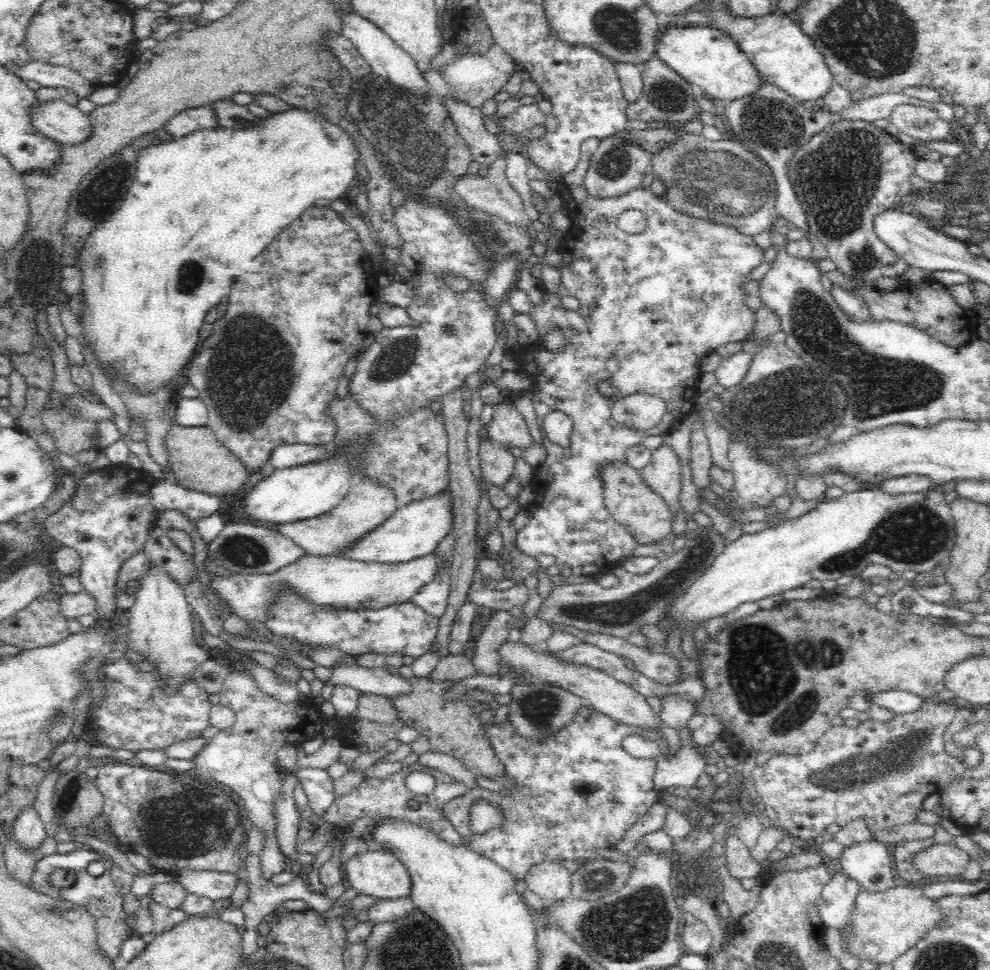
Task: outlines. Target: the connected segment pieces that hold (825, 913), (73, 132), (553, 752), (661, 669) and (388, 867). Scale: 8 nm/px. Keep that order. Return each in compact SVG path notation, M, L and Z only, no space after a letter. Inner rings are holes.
M843 871L836 872L824 886L815 905L824 927L846 930L861 886Z
M64 100L39 101L29 110L33 127L60 145L83 143L92 134L88 115Z
M586 706L580 708L574 716L572 724L568 725L568 728L556 732L554 738L550 738L548 742L537 742L536 740L529 740L517 734L514 726L510 723L502 724L483 724L484 731L486 731L486 737L488 741L492 743L492 749L494 749L494 755L504 763L504 769L506 769L506 779L514 782L514 788L507 788L507 793L500 793L500 791L491 792L488 789L479 787L478 785L473 788L469 788L462 796L456 797L444 804L442 813L445 818L452 824L452 827L458 832L458 835L464 838L464 841L468 841L467 846L474 852L500 852L500 854L480 854L488 859L494 861L498 866L502 867L505 871L508 871L516 880L522 880L528 874L531 866L538 864L539 862L552 862L558 860L572 860L579 863L592 859L600 858L596 855L598 848L610 848L616 847L620 840L623 840L624 834L632 828L632 826L642 818L643 814L658 800L659 791L655 788L653 783L654 774L656 773L656 766L658 759L652 758L635 758L632 757L623 748L623 740L626 736L632 736L634 734L641 734L642 731L638 728L629 726L628 724L621 724L603 713L597 712L594 708Z
M549 623L553 630L566 630L576 636L582 643L590 643L602 650L613 652L618 656L630 658L635 663L635 669L648 679L662 685L680 684L678 678L679 659L668 656L665 652L655 653L640 646L629 644L626 639L609 634L590 632L574 628L574 626Z
M363 847L349 858L343 869L344 883L356 888L359 894L376 898L395 899L409 896L412 881L406 867L393 855L384 850L368 851Z

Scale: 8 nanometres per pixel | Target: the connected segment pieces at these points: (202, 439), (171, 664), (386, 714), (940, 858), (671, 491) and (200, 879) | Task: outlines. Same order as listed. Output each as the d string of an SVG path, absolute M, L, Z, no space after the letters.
M173 422L166 434L164 447L168 451L168 467L172 475L176 475L176 484L188 490L224 497L243 488L248 480L250 472L244 463L220 444L214 431L206 425L185 427Z
M152 565L139 578L138 591L134 596L134 604L126 610L128 632L124 641L128 648L143 654L144 660L156 664L154 673L163 682L161 690L169 696L176 694L180 685L193 677L194 671L210 657L210 653L198 645L192 633L193 609L186 600L185 589L168 577L164 568Z
M366 693L360 694L357 716L375 724L394 724L400 720L400 715L390 699Z
M932 844L926 850L918 851L912 864L922 874L930 878L950 876L956 878L963 874L969 855L956 844Z
M662 443L658 448L651 451L651 461L648 466L640 470L640 475L670 507L672 520L676 520L678 508L680 508L679 495L681 492L680 457L676 451Z
M182 869L177 872L176 879L188 893L205 896L213 901L230 898L240 883L237 873L216 870Z

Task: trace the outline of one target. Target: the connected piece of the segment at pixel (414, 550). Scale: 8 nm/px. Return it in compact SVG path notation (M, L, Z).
M450 491L440 492L438 495L405 504L402 508L396 509L396 512L393 512L392 516L379 527L367 532L360 540L352 543L343 557L364 562L392 564L408 562L432 553L453 525L451 498Z

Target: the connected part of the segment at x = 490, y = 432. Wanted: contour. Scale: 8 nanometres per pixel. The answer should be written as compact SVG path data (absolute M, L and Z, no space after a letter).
M507 399L494 406L492 420L487 423L482 435L489 436L497 444L509 447L528 448L532 437L528 433L528 426L514 404Z

